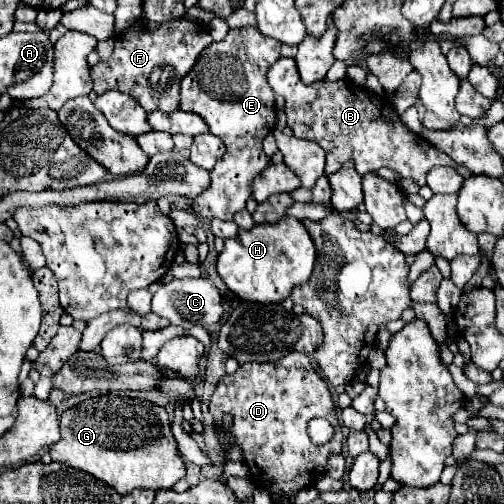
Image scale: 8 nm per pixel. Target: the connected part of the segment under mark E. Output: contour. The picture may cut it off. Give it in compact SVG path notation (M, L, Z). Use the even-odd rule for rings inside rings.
M236 28L224 40L210 44L180 84L180 110L202 116L210 132L226 146L226 154L210 170L210 186L190 204L192 212L200 218L232 220L236 212L246 208L246 200L252 194L252 176L270 164L270 158L262 150L262 140L276 126L276 108L266 72L278 58L278 40L264 36L258 28Z

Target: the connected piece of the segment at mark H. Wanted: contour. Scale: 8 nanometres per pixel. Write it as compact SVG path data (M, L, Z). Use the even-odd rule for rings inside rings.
M284 216L276 224L256 224L252 230L238 230L238 236L224 242L224 250L218 256L218 274L226 282L226 286L246 302L260 302L260 304L276 304L282 302L292 294L292 288L304 284L314 268L316 248L304 224L296 218Z

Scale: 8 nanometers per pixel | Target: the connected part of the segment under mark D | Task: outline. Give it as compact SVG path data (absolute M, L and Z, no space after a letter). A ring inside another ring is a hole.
M288 354L288 356L284 356L280 362L268 362L268 364L242 364L234 374L226 374L226 376L222 376L220 378L220 382L218 382L218 386L216 386L216 390L214 390L214 394L212 394L212 398L210 398L210 414L214 416L214 424L222 424L222 418L224 418L224 414L230 414L232 416L232 420L234 420L234 424L232 424L232 436L234 436L234 444L236 446L240 446L242 448L242 452L244 452L244 464L250 468L250 480L252 480L252 484L256 486L256 488L264 488L264 490L268 490L268 492L272 492L272 496L276 494L276 496L282 496L282 498L292 498L300 488L306 488L306 486L312 486L318 478L322 478L324 476L324 466L326 466L326 460L328 460L328 454L330 452L340 452L340 448L342 448L342 430L340 430L340 424L338 424L338 418L336 418L336 410L334 410L334 400L332 400L332 394L330 394L330 390L328 390L328 384L314 372L314 368L312 368L312 364L310 364L310 358L306 356L306 354ZM312 418L326 418L332 426L334 426L334 438L326 444L326 446L318 446L318 444L312 444L312 440L308 438L308 432L306 432L306 428L308 428L308 422L312 420Z

